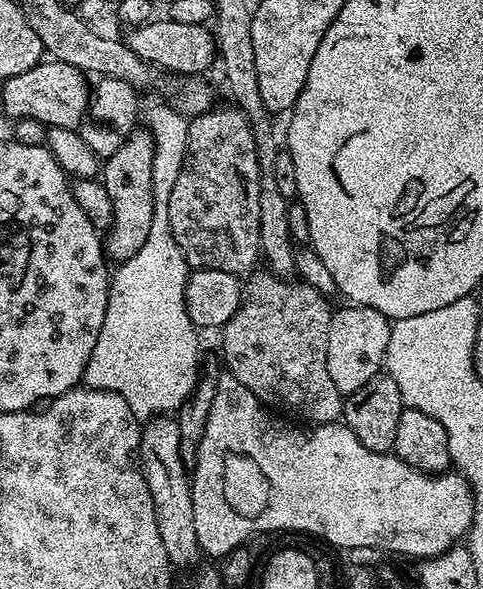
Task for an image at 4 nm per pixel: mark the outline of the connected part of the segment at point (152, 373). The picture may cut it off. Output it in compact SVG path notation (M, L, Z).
M172 104L157 105L149 113L147 128L155 143L155 163L151 163L151 187L155 195L155 215L151 215L151 231L147 243L131 255L131 259L120 262L112 270L107 299L107 315L103 315L103 331L95 339L95 351L87 359L83 378L90 389L106 389L127 399L127 407L139 419L152 419L158 415L169 415L180 409L181 404L193 394L199 376L199 357L197 361L197 336L199 330L191 323L185 302L185 288L190 275L190 267L185 262L183 251L175 243L169 230L167 203L175 188L175 179L183 167L187 151L187 135L190 118L183 116Z

